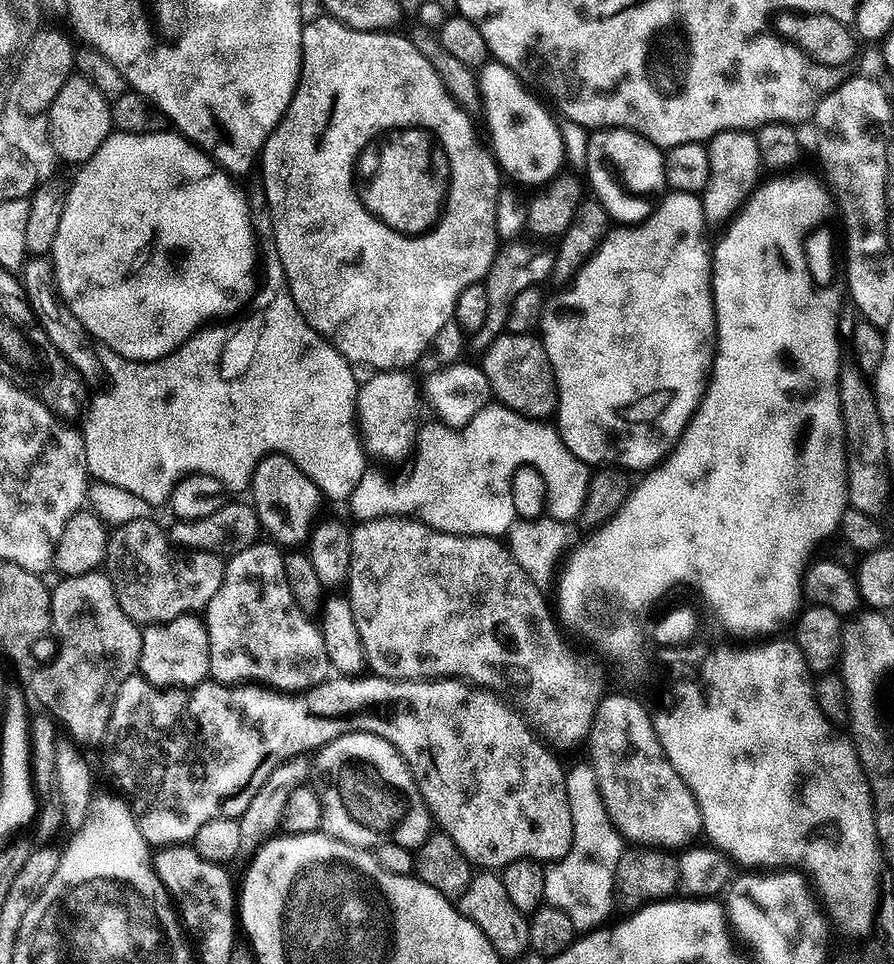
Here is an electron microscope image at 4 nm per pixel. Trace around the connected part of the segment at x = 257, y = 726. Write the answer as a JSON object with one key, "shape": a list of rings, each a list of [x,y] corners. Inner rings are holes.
{"shape":[[[141,674],[126,678],[121,689],[118,690],[117,697],[114,698],[113,713],[110,714],[108,729],[102,743],[104,764],[108,767],[113,782],[121,788],[119,791],[126,797],[134,818],[138,822],[138,830],[142,830],[142,838],[146,838],[149,846],[191,842],[198,834],[198,830],[202,830],[202,826],[206,826],[206,822],[210,822],[214,818],[230,818],[231,820],[239,818],[246,810],[246,806],[250,806],[250,802],[254,802],[254,794],[258,794],[258,790],[262,790],[266,778],[270,778],[270,774],[274,774],[274,770],[286,763],[287,760],[315,753],[325,744],[346,732],[369,732],[378,738],[386,738],[386,742],[390,742],[390,746],[394,746],[394,750],[398,750],[398,754],[410,770],[412,781],[416,783],[422,794],[425,806],[428,807],[433,821],[438,825],[439,831],[445,832],[454,842],[454,846],[458,846],[458,850],[462,850],[462,854],[473,865],[484,870],[499,870],[510,862],[519,860],[555,862],[561,860],[570,850],[574,826],[570,822],[570,798],[566,798],[565,765],[562,766],[556,761],[557,753],[541,743],[536,733],[525,724],[523,716],[516,711],[515,707],[509,706],[503,699],[497,698],[493,693],[479,686],[473,686],[455,678],[387,680],[385,676],[375,674],[364,674],[359,678],[336,674],[323,680],[318,686],[308,688],[302,694],[281,692],[255,682],[245,682],[235,686],[217,684],[211,678],[193,687],[187,693],[188,697],[184,697],[184,694],[186,692],[183,687],[160,687],[151,684]]]}

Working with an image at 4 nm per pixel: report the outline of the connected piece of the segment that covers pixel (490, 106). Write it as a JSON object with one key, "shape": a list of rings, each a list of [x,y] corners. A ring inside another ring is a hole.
{"shape":[[[489,62],[479,69],[478,92],[492,135],[490,151],[501,173],[520,184],[544,186],[561,175],[560,167],[565,167],[562,134],[557,117],[551,111],[548,113],[524,88],[527,88],[525,81],[504,64]]]}

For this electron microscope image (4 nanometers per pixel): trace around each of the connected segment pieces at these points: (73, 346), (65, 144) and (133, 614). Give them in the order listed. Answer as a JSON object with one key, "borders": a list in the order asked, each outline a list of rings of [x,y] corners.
{"borders":[[[[31,257],[23,265],[20,278],[25,299],[32,306],[32,310],[35,312],[41,328],[46,332],[55,348],[70,361],[79,375],[83,376],[87,385],[92,386],[92,384],[102,380],[100,360],[96,357],[95,347],[88,343],[87,332],[71,314],[60,316],[62,308],[55,291],[55,272],[51,261],[45,257]]],[[[73,74],[66,86],[58,90],[58,98],[54,98],[54,102],[48,107],[46,119],[49,142],[55,155],[73,166],[85,164],[94,150],[98,150],[98,146],[102,146],[102,142],[106,142],[106,138],[114,132],[111,103],[94,87],[94,82],[79,74]]],[[[149,518],[117,526],[109,535],[105,556],[106,574],[111,578],[118,604],[132,621],[142,625],[170,622],[181,614],[203,611],[217,593],[224,577],[221,555],[205,550],[184,555],[174,547],[167,531]]]]}

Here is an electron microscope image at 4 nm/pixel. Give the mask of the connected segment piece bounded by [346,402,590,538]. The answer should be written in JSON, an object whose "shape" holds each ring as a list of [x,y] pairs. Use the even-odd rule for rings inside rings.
{"shape":[[[489,402],[470,418],[464,428],[450,428],[444,423],[433,422],[419,429],[412,473],[404,484],[391,484],[378,472],[366,470],[362,482],[354,486],[354,494],[346,502],[352,511],[353,521],[378,520],[382,516],[402,516],[421,520],[439,532],[455,536],[494,536],[503,537],[514,521],[512,511],[512,475],[523,464],[530,464],[546,482],[548,491],[547,515],[563,522],[575,521],[586,502],[589,465],[582,461],[562,442],[559,431],[544,420],[531,420],[529,416],[518,414],[499,402]]]}

